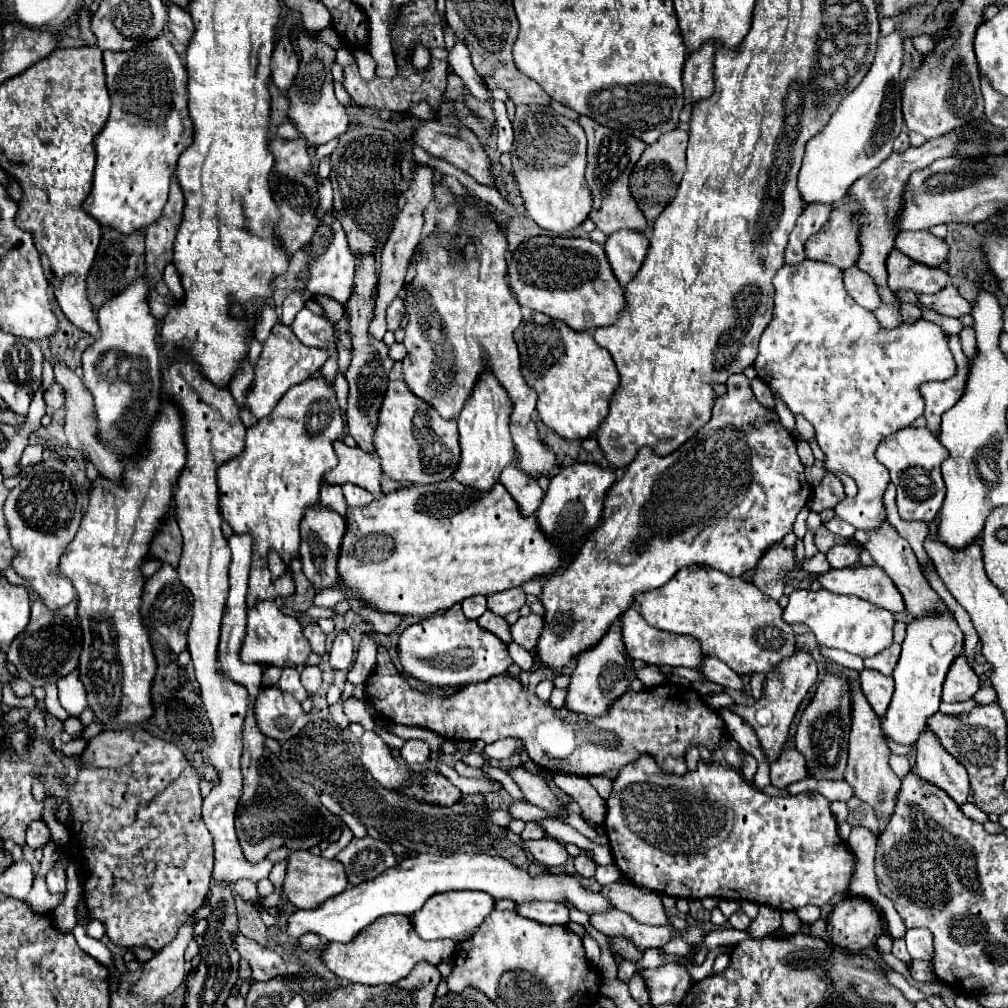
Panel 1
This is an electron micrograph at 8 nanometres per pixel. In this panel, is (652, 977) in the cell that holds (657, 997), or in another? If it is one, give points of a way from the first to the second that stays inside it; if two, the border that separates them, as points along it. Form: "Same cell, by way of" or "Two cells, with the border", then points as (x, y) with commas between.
Same cell, by way of (654, 987)

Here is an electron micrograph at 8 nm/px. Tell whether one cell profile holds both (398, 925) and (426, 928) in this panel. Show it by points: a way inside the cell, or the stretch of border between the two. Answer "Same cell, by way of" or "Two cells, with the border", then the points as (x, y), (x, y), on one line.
Two cells, with the border (408, 915), (408, 919), (410, 920), (410, 923), (413, 925), (414, 931), (423, 940), (433, 941), (440, 939), (451, 939), (454, 940), (457, 944)

